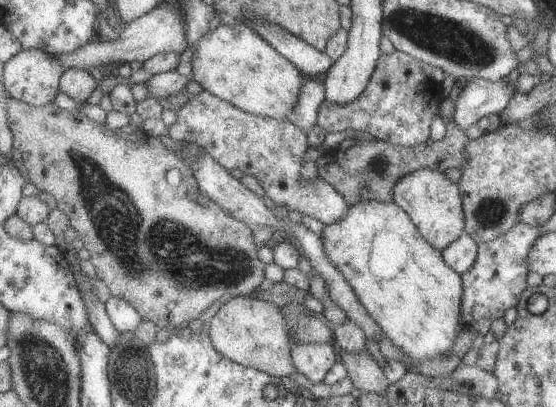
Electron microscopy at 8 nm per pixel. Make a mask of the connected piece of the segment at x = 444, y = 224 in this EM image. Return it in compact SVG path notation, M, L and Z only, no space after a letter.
M418 169L403 176L392 188L394 201L412 217L421 233L441 251L459 240L467 228L467 216L463 194L458 183L452 182L445 173L432 169Z

